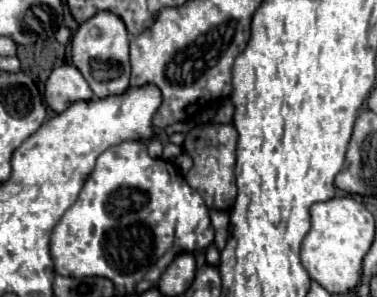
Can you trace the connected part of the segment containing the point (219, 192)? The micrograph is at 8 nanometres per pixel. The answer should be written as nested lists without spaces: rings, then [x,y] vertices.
[[[206,125],[196,127],[186,135],[186,141],[182,145],[184,153],[188,153],[194,159],[194,167],[188,171],[186,181],[196,189],[208,209],[212,211],[230,211],[236,199],[236,177],[234,177],[234,163],[236,163],[236,141],[238,133],[232,125]]]

